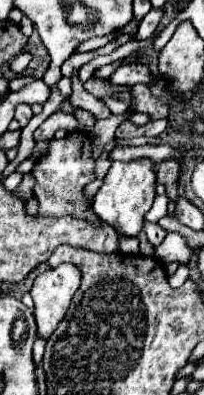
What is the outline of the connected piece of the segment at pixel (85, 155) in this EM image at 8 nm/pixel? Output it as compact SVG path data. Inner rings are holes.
M80 130L70 132L62 140L50 140L48 152L42 158L38 158L32 168L32 176L36 180L34 196L40 206L38 216L44 216L44 218L72 216L72 218L82 218L93 225L98 224L100 218L92 210L92 200L90 198L86 200L84 196L84 188L96 178L92 148L94 148L92 138L88 134L82 134Z

